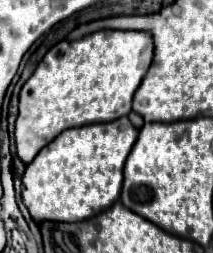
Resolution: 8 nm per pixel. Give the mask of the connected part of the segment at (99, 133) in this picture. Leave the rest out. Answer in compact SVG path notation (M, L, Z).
M117 118L105 124L87 124L79 128L69 128L61 132L49 146L45 146L23 174L23 202L35 222L53 220L53 222L79 222L95 216L97 212L109 208L117 202L121 184L123 184L123 164L137 140L137 128L129 118Z

